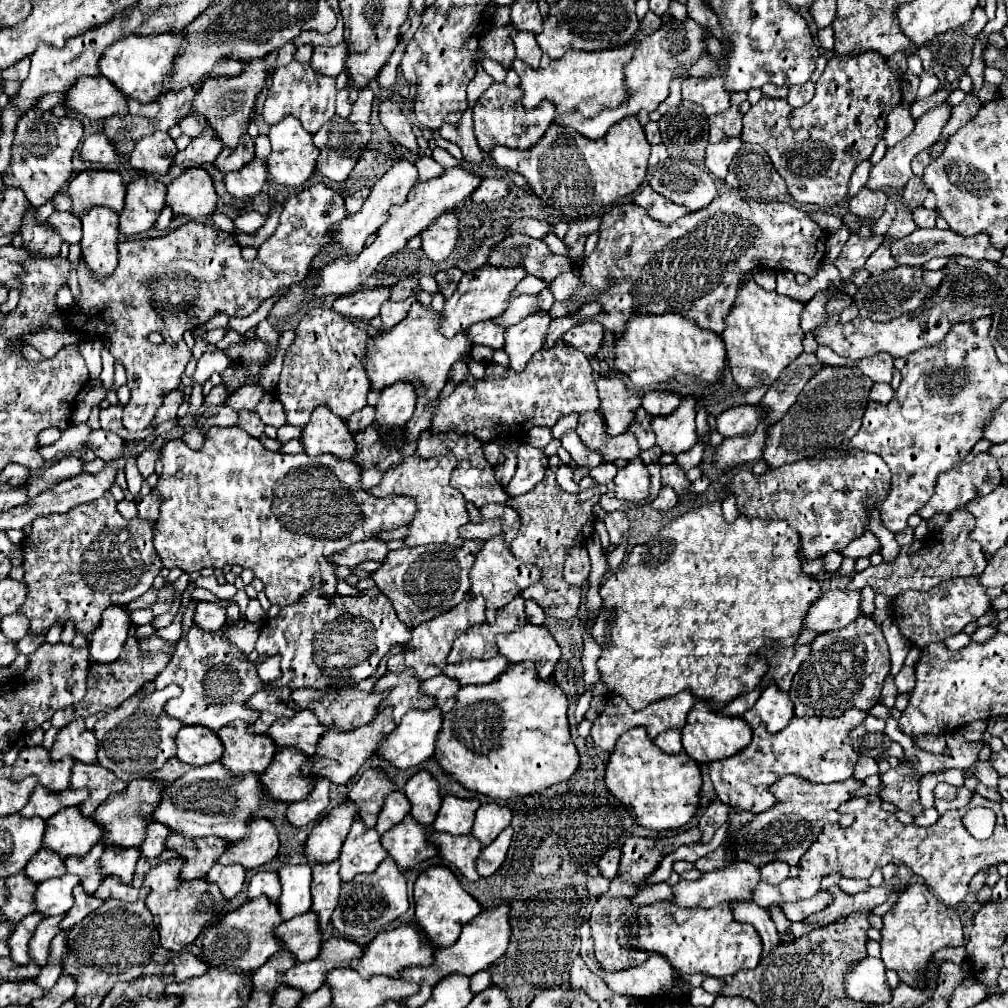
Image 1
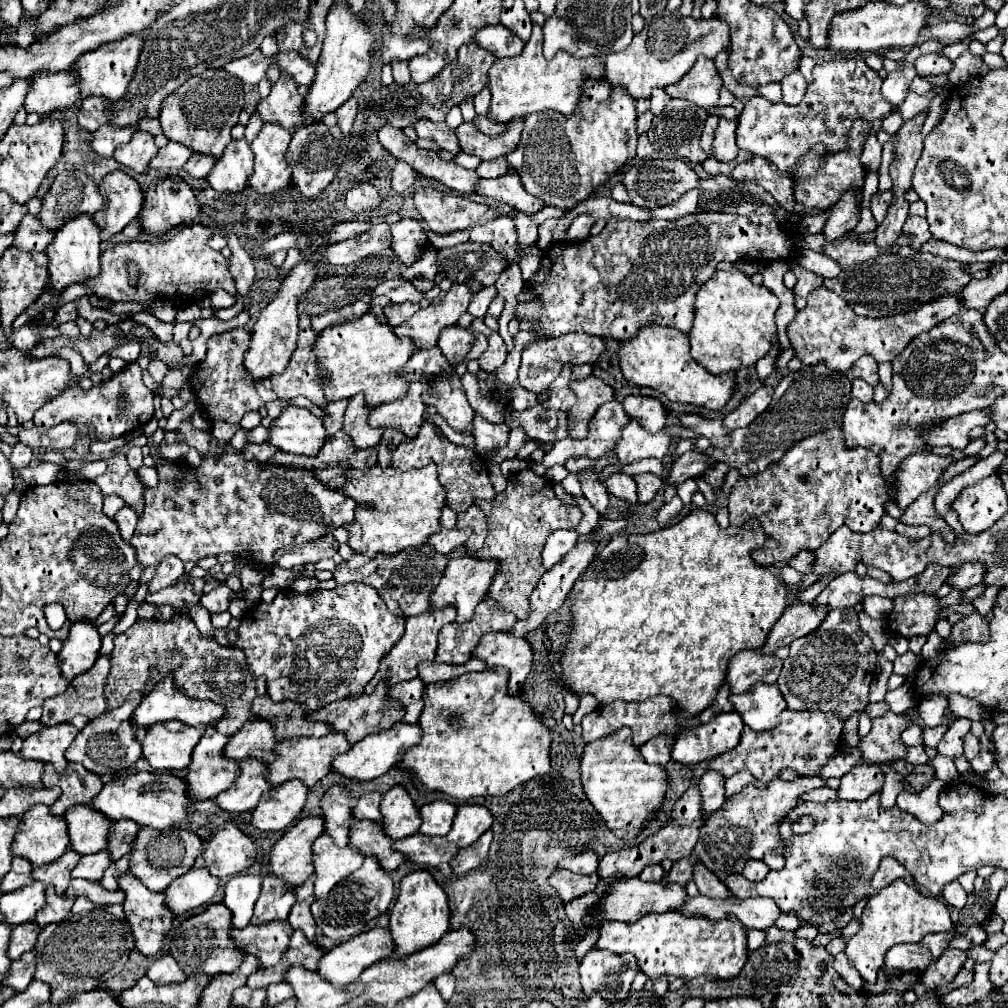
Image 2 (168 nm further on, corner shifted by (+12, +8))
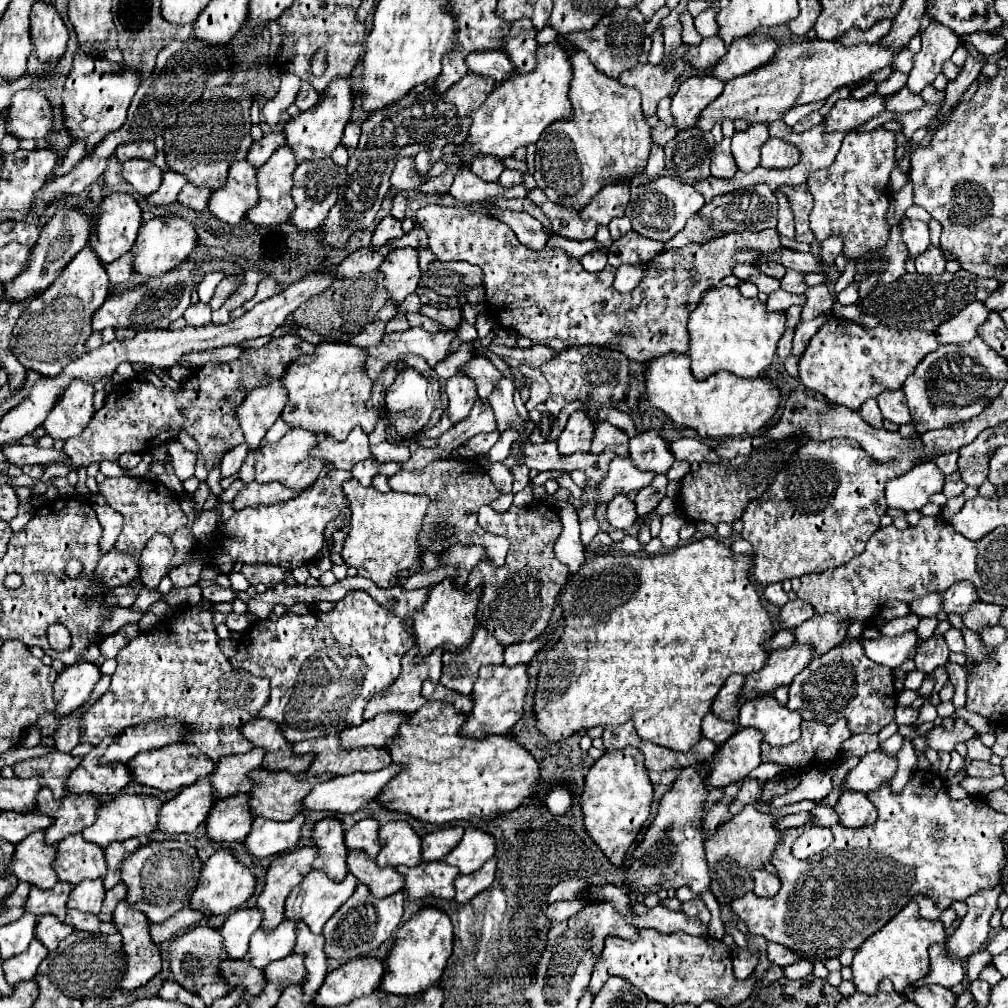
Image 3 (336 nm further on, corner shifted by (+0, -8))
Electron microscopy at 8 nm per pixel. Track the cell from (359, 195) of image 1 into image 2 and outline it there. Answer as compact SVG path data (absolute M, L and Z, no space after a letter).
M358 184L346 194L346 208L354 214L376 212L382 206L382 196L372 184Z

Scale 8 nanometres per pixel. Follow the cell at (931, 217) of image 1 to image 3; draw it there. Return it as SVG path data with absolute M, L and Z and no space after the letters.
M928 246L928 252L922 252L914 260L918 274L940 274L944 272L946 258L944 252L938 246Z

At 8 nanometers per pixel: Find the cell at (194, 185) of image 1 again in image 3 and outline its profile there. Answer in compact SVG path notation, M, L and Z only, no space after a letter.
M170 216L166 218L166 222L162 222L162 218L152 218L138 230L138 238L132 248L134 270L140 272L142 276L162 276L164 272L184 262L196 246L198 246L198 234L190 220L180 216L178 218Z

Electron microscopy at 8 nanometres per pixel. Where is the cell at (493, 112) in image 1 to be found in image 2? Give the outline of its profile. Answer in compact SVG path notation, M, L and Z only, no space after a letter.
M514 120L512 124L508 124L508 132L496 138L484 136L472 122L464 122L462 126L456 128L462 150L466 154L478 156L480 160L496 160L504 154L510 154L520 140L520 132L522 120Z

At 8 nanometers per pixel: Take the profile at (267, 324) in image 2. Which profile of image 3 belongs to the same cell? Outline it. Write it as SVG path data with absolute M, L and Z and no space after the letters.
M268 378L252 392L248 392L236 414L250 450L260 446L264 434L280 416L286 398L288 394L284 392L284 384L280 384L280 378Z

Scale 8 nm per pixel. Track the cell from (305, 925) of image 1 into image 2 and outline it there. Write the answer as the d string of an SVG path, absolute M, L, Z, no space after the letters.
M276 922L276 924L262 924L262 926L246 926L242 930L232 930L230 940L246 952L256 956L258 968L272 968L280 962L280 956L288 948L288 940L292 936L290 924Z

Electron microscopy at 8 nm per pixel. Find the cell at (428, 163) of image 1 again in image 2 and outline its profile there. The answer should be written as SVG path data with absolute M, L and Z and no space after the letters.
M396 162L392 168L392 190L394 192L406 192L410 186L414 186L416 174L406 168L406 164Z

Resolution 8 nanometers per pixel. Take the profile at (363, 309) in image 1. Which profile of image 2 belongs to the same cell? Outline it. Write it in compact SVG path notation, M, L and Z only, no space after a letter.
M402 278L386 280L378 285L370 294L372 294L372 297L384 295L392 304L402 304L406 300L420 302L424 298L424 292L416 290L412 286L412 282L406 282Z

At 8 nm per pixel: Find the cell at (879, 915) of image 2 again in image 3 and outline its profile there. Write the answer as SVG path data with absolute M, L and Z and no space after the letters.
M912 900L908 902L880 932L872 934L856 952L852 962L854 984L864 994L876 994L880 980L890 978L894 982L896 992L906 992L906 988L928 974L928 960L926 952L936 942L946 942L948 934L942 922L932 922L920 916L918 904Z

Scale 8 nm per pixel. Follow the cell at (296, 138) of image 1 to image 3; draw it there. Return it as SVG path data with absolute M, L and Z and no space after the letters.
M288 146L278 148L266 164L258 168L258 190L260 202L256 208L248 212L248 220L258 226L272 226L288 222L294 212L294 200L290 196L292 190L292 174L298 162L294 152Z

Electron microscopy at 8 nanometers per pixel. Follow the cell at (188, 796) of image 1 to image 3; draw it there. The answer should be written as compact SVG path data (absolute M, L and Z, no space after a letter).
M120 794L108 802L100 804L100 812L98 812L96 822L82 830L84 840L106 848L112 842L122 842L122 840L128 840L134 836L152 836L156 832L156 816L160 814L160 804L162 804L162 800L156 796Z

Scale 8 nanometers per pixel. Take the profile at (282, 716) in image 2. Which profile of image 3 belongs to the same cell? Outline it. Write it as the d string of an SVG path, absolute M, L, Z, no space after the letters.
M256 718L242 726L242 734L254 742L254 746L266 748L264 768L268 770L288 770L302 772L312 762L312 756L292 756L292 744L284 738L280 728L272 724L272 720Z

